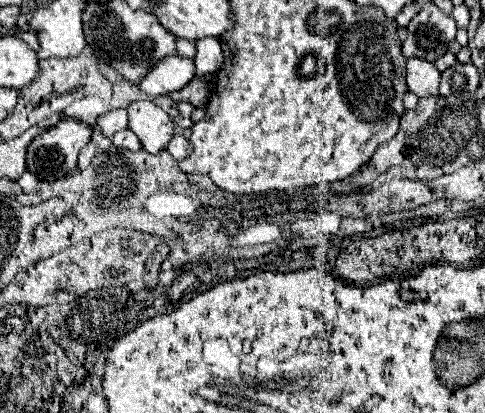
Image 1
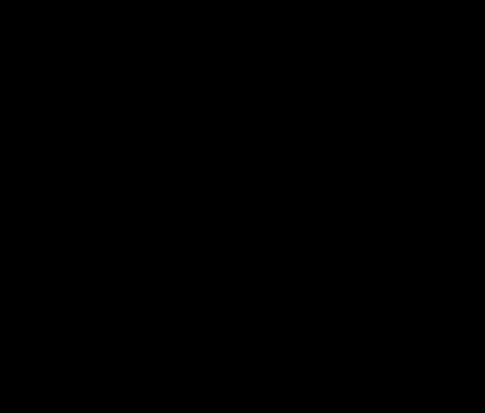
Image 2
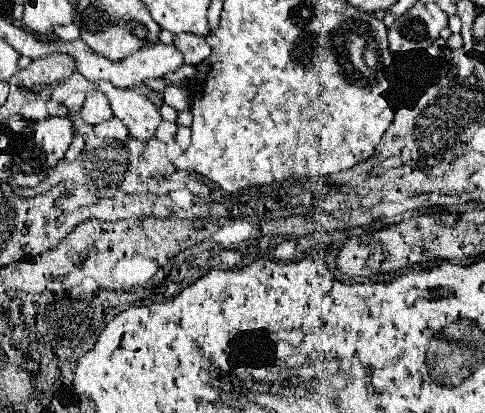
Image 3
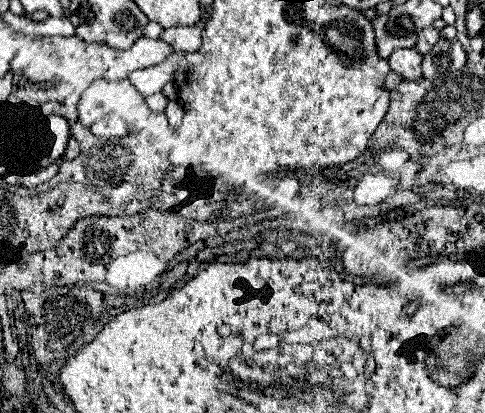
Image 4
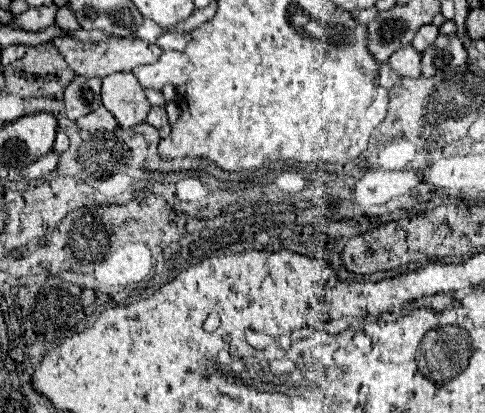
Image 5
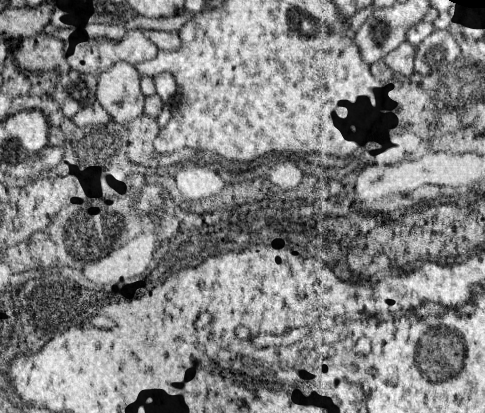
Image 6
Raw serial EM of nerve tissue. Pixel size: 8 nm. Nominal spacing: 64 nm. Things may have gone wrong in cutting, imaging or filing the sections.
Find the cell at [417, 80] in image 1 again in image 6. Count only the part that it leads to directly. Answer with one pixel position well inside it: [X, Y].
[401, 60]

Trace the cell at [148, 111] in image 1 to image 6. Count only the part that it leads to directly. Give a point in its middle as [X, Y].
[119, 92]

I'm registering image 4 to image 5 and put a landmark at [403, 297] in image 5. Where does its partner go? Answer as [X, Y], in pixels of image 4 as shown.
[408, 299]

